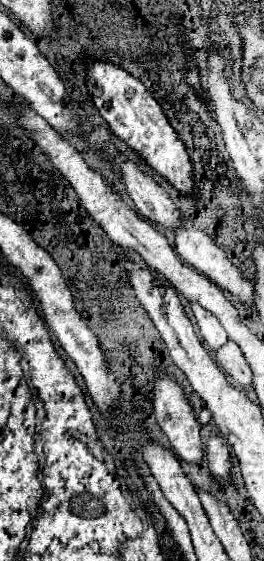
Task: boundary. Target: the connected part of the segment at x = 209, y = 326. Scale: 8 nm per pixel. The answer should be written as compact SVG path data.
M197 303L191 305L193 307L193 315L195 315L195 323L199 327L199 333L203 337L203 341L213 349L217 351L219 347L223 347L229 339L227 339L227 333L225 329L221 327L221 323L203 307L199 307Z

